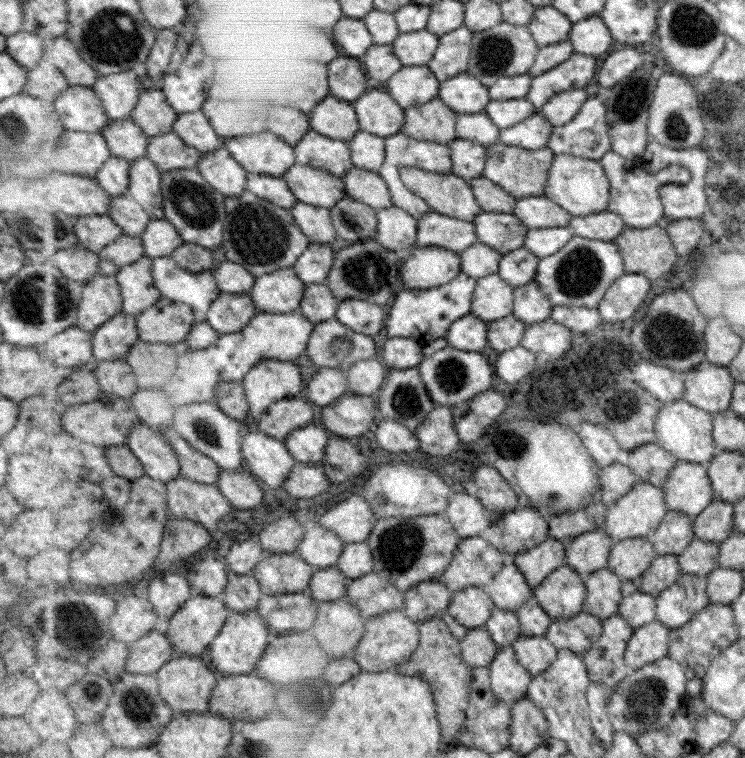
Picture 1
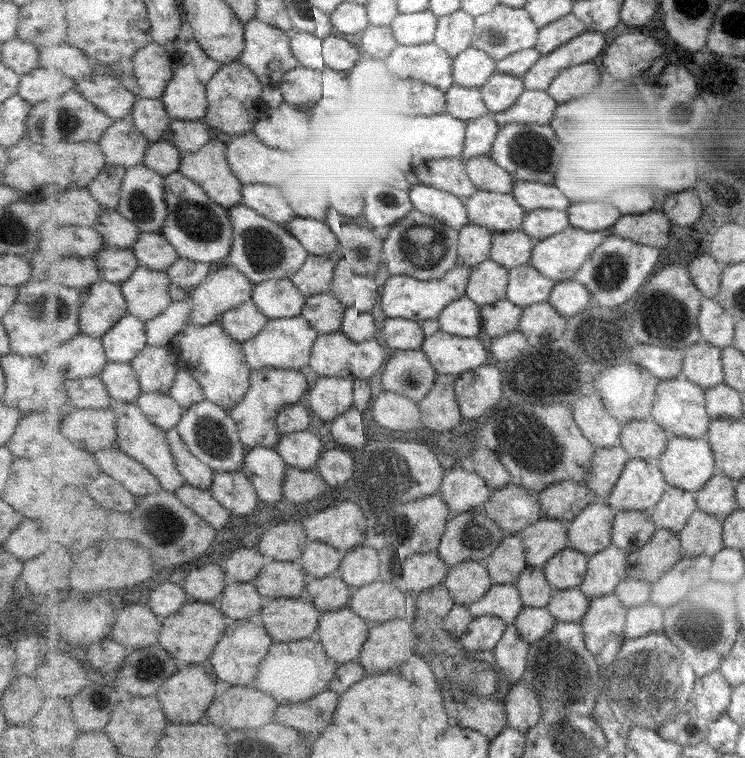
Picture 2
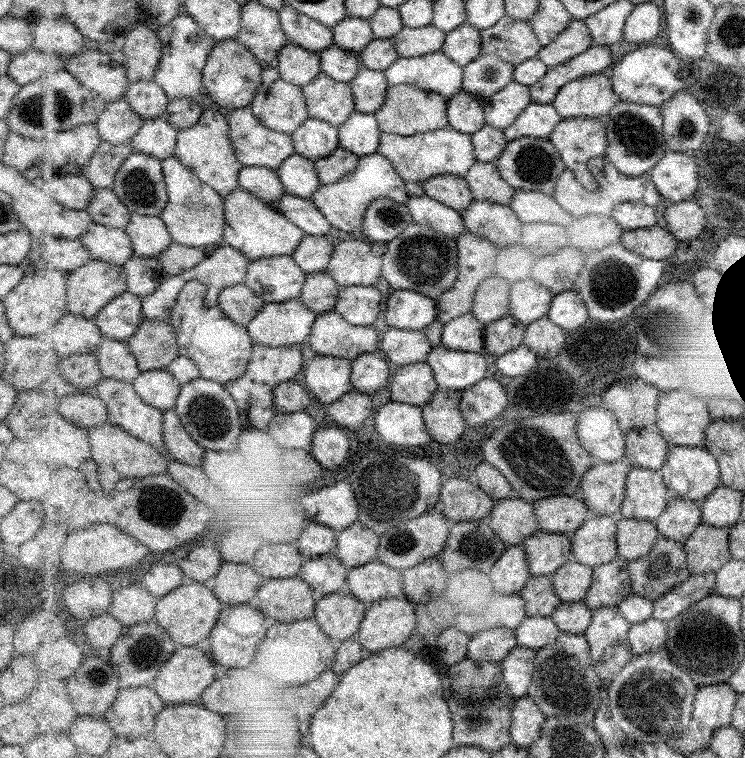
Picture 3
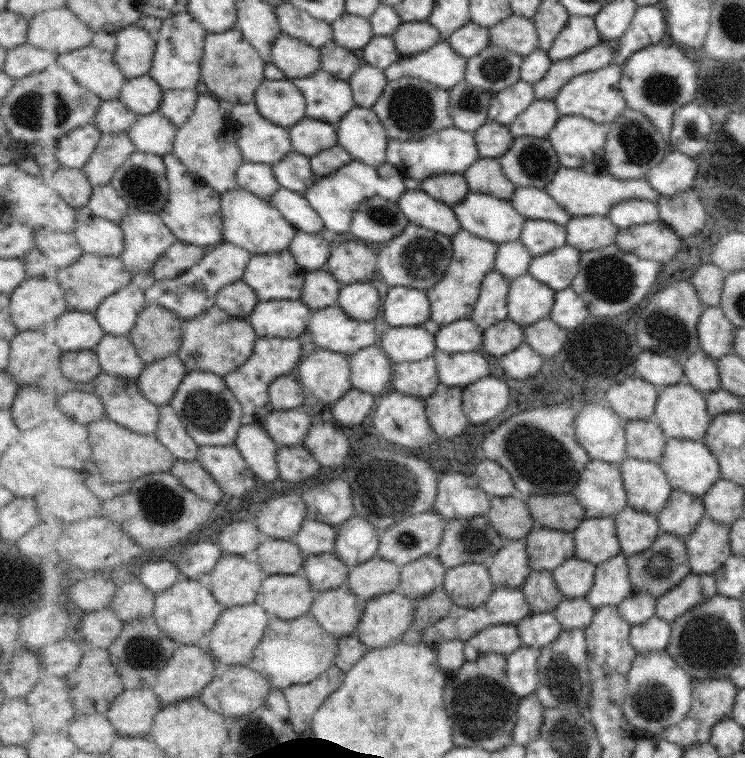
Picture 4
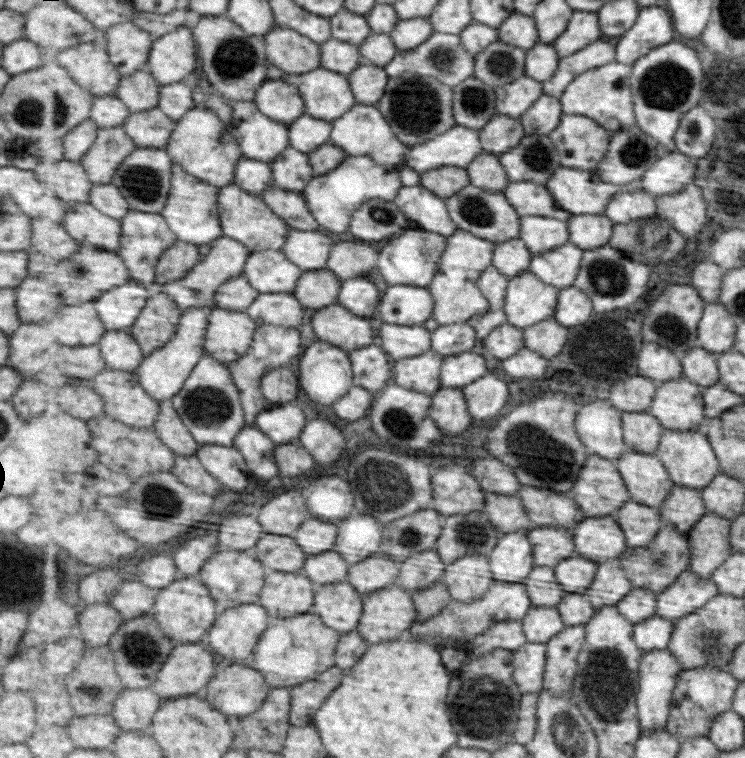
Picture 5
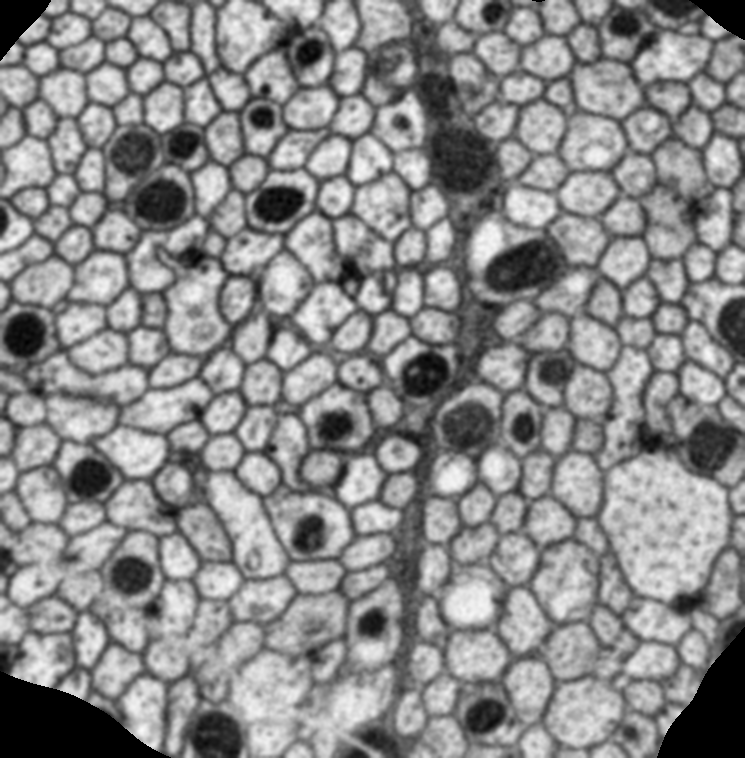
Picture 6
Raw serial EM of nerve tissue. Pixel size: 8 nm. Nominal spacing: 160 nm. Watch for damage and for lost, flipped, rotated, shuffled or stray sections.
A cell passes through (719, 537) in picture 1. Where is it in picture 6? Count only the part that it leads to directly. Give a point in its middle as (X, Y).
(646, 128)

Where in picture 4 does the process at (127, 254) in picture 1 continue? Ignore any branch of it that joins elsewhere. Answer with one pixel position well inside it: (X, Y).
(99, 236)

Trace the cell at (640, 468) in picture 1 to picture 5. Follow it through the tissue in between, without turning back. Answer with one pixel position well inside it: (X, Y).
(643, 433)

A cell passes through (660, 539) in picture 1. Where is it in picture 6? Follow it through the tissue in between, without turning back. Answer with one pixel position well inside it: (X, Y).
(636, 172)

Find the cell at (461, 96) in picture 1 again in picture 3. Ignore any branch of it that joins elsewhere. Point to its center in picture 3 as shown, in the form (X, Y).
(485, 77)

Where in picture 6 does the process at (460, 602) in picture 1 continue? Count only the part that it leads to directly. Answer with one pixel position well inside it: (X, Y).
(589, 393)

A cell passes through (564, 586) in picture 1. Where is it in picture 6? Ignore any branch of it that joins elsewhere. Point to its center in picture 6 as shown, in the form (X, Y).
(642, 298)

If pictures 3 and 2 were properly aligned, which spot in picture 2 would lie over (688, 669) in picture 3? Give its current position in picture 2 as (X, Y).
(685, 653)

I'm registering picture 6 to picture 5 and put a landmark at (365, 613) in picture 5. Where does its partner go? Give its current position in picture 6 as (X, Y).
(571, 503)

